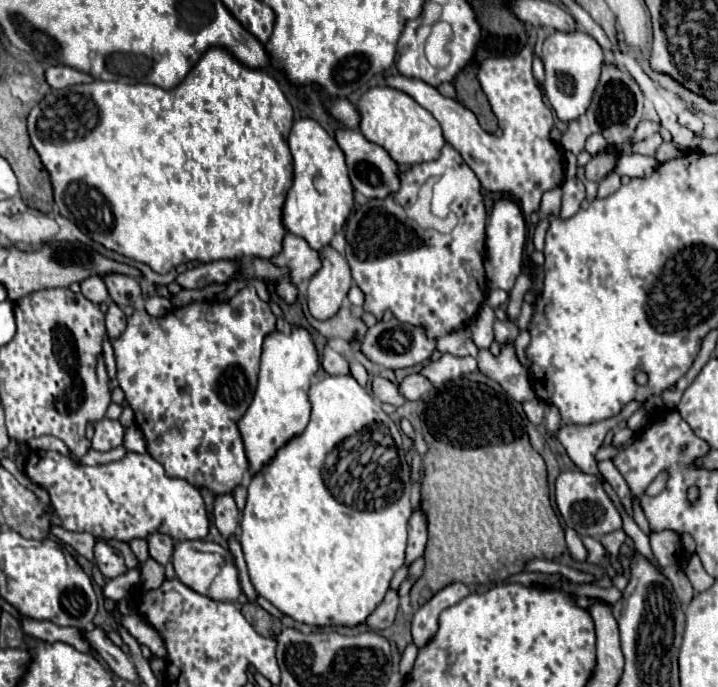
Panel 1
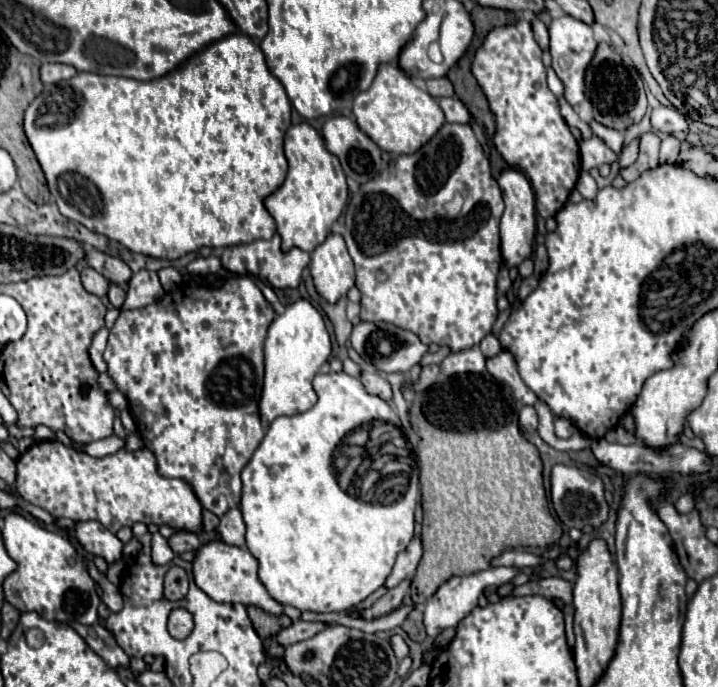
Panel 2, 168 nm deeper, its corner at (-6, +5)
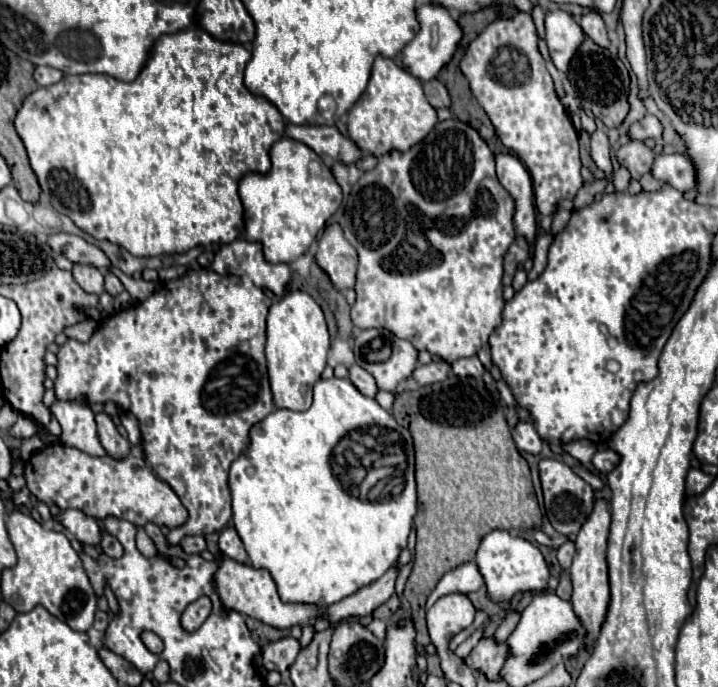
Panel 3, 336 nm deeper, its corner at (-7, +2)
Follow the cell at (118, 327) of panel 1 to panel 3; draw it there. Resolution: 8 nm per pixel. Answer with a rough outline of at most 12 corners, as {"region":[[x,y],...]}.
{"region":[[113,272],[105,274],[105,290],[111,296],[123,292],[123,284]]}

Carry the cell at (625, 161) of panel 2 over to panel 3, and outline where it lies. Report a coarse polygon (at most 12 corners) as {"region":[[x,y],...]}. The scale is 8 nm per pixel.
{"region":[[627,168],[613,174],[613,186],[617,192],[625,192],[631,180]]}

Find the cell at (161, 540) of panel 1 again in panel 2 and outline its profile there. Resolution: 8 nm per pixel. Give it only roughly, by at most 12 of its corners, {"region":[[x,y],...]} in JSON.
{"region":[[178,531],[168,539],[170,549],[178,555],[196,551],[200,537]]}

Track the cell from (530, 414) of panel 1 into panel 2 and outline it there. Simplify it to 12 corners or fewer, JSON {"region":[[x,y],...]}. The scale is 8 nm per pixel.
{"region":[[532,405],[520,409],[520,423],[528,431],[536,431],[538,415]]}

